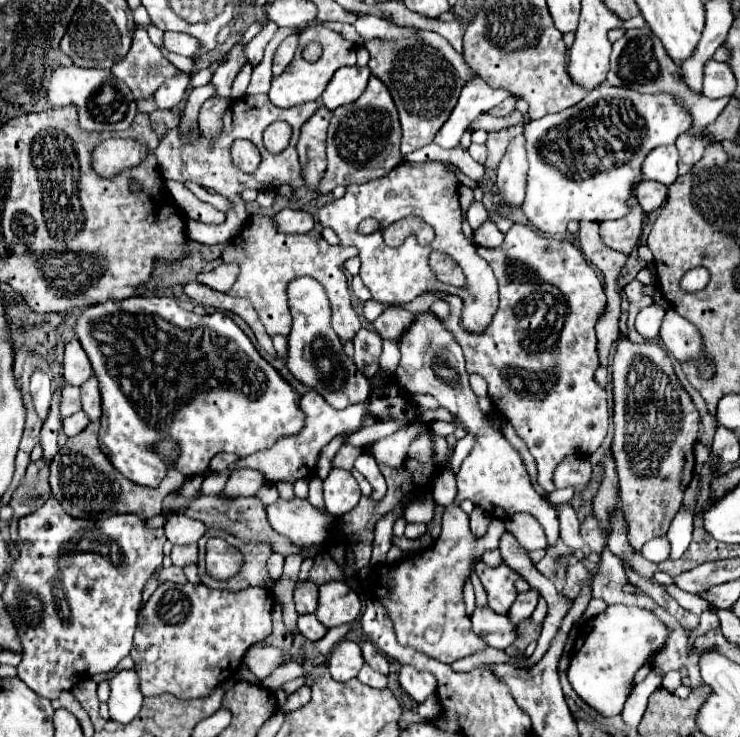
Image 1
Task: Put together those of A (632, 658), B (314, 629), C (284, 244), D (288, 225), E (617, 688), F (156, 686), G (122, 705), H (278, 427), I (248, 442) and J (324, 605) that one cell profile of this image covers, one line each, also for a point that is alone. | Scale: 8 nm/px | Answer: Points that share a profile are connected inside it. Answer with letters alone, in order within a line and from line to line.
A E
B
C
D
F
G
H I
J

